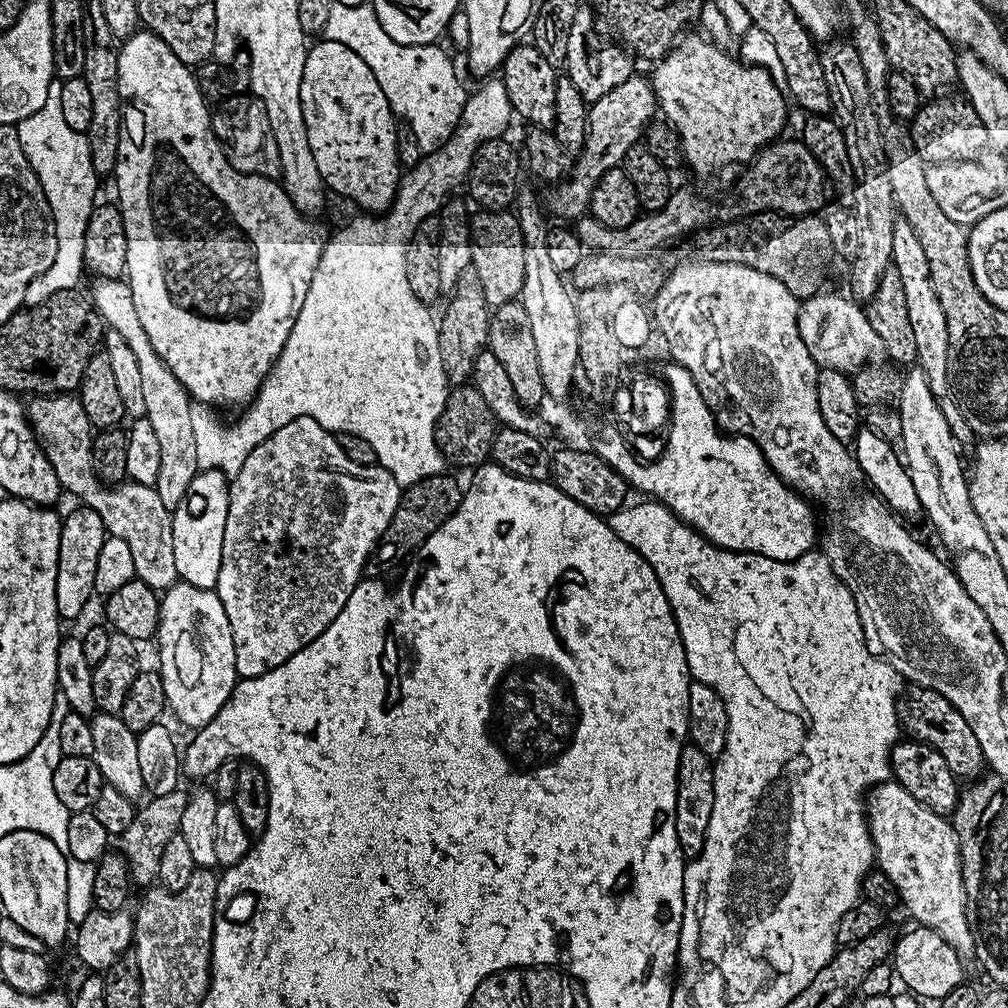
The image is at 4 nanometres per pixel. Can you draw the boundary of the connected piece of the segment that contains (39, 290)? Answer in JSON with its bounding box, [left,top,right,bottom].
[15,82,98,306]

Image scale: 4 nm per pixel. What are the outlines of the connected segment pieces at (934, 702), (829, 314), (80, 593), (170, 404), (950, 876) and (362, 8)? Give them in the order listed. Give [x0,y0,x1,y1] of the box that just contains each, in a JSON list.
[[898,686,986,782],[796,290,885,374],[54,506,106,621],[90,279,198,510],[866,778,972,954],[323,2,468,153]]

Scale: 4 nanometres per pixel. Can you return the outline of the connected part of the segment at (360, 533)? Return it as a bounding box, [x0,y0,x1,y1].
[215,416,402,678]

